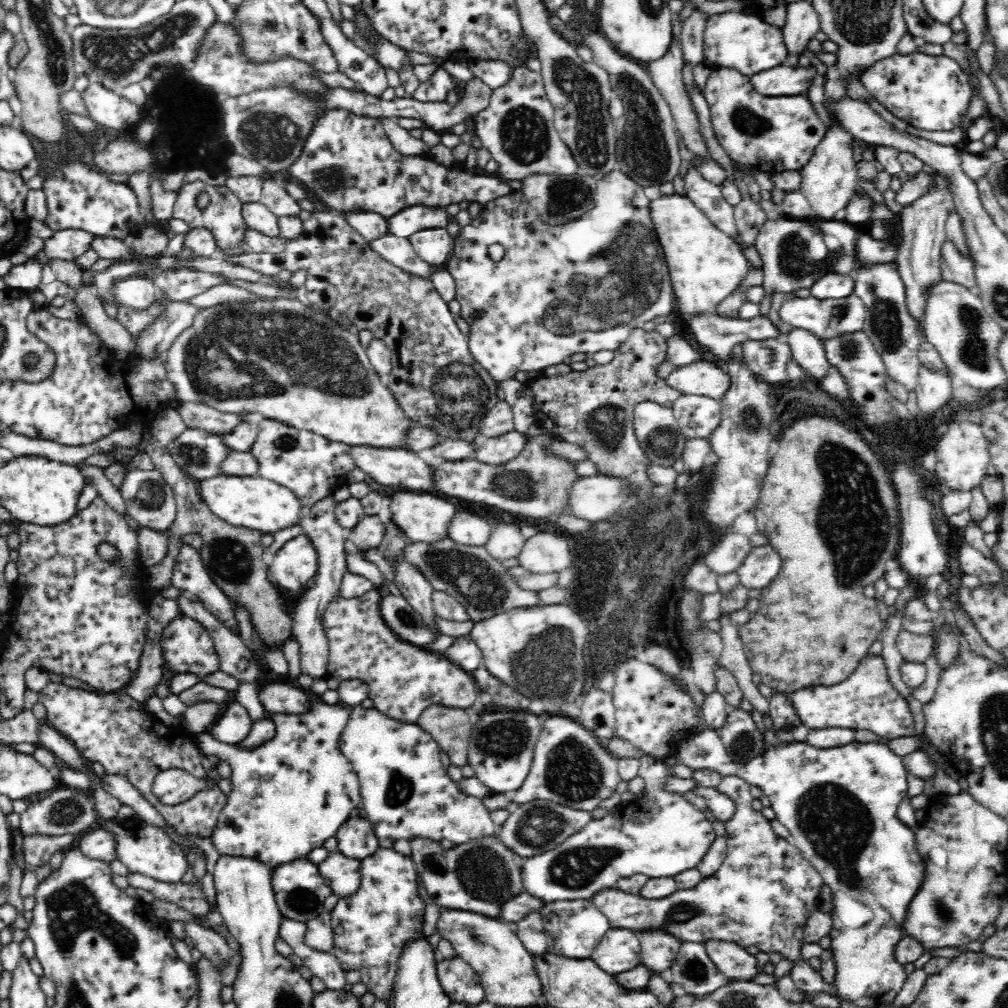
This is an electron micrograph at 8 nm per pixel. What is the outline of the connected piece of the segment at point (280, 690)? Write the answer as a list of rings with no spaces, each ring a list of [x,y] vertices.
[[[291,682],[270,683],[258,691],[261,702],[267,715],[276,713],[300,714],[308,712],[310,696],[306,696],[297,684]]]

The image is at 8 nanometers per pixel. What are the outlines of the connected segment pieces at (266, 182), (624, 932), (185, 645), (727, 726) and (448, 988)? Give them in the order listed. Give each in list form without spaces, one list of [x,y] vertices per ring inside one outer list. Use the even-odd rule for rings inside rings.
[[[281,173],[269,174],[263,180],[262,197],[259,202],[278,218],[298,216],[301,211],[297,201],[285,190],[284,185],[286,184]]]
[[[610,927],[592,951],[591,959],[608,974],[632,970],[642,962],[639,942],[637,931]]]
[[[180,612],[180,616],[176,616],[176,620],[172,620],[172,623],[168,624],[162,631],[161,648],[164,667],[167,671],[194,674],[200,679],[219,671],[220,658],[216,653],[208,630],[200,622],[185,616],[182,612]]]
[[[741,708],[728,714],[724,726],[718,730],[728,757],[736,764],[747,764],[765,752],[764,734],[751,715]]]
[[[460,955],[437,961],[436,971],[444,992],[453,1003],[466,1002],[472,1006],[485,1000],[479,976]]]

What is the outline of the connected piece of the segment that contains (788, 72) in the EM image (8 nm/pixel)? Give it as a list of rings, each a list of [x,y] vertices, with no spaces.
[[[780,65],[749,76],[753,89],[764,96],[796,96],[807,91],[816,75],[816,67]]]

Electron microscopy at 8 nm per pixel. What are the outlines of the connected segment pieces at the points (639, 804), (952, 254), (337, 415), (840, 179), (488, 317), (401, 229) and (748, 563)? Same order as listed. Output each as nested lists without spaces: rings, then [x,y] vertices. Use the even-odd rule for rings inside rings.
[[[644,755],[638,760],[638,775],[645,782],[643,791],[633,801],[622,802],[603,818],[590,819],[577,833],[568,835],[563,843],[536,856],[525,857],[521,870],[525,893],[544,904],[560,900],[591,900],[598,892],[616,888],[620,879],[635,874],[645,874],[650,879],[673,877],[690,868],[697,868],[717,837],[712,822],[682,794],[664,790],[665,778],[669,774],[662,758]]]
[[[948,238],[942,243],[940,262],[942,279],[977,292],[974,263]]]
[[[302,295],[297,299],[262,298],[262,301],[224,303],[200,309],[193,323],[167,350],[165,369],[168,382],[182,404],[203,402],[231,416],[252,413],[256,419],[278,420],[350,446],[405,448],[405,432],[414,424],[404,415],[385,379],[373,369],[359,333],[342,327],[330,317],[329,310],[312,306]],[[232,346],[246,351],[251,362],[234,360],[230,356]]]
[[[831,118],[831,126],[831,130],[818,144],[810,161],[799,171],[802,175],[799,191],[806,197],[812,217],[826,221],[832,221],[836,212],[846,208],[855,196],[855,189],[860,188],[856,163],[853,160],[853,148],[851,148],[851,143],[856,139],[844,131],[833,118]]]
[[[618,168],[602,178],[597,178],[597,180],[596,206],[594,206],[594,210],[588,210],[586,214],[582,214],[574,222],[568,222],[568,224],[562,224],[562,226],[548,226],[536,214],[532,204],[526,202],[521,190],[518,190],[518,192],[512,191],[511,194],[492,200],[484,205],[480,215],[472,219],[471,224],[463,226],[455,238],[455,245],[448,261],[446,261],[445,270],[450,272],[455,279],[455,299],[461,304],[461,310],[457,318],[466,322],[467,330],[470,331],[468,335],[469,352],[476,359],[478,366],[484,367],[497,383],[514,377],[516,372],[522,372],[522,370],[524,372],[535,370],[541,373],[542,370],[553,364],[564,362],[566,356],[571,357],[573,354],[578,354],[578,352],[584,352],[592,356],[599,350],[616,351],[628,338],[628,335],[631,334],[633,328],[642,327],[645,322],[654,320],[656,316],[668,316],[670,314],[674,315],[674,312],[676,313],[677,303],[668,274],[669,269],[665,262],[663,248],[650,218],[650,198],[644,194],[643,187],[636,184],[634,180],[631,180],[624,172],[619,171]],[[492,244],[500,244],[500,246],[504,247],[504,256],[500,261],[495,262],[488,255],[488,248]]]
[[[424,205],[412,206],[387,218],[389,232],[406,238],[409,238],[412,233],[426,228],[447,228],[448,222],[449,217],[444,209]]]
[[[766,544],[752,547],[735,572],[738,573],[739,582],[746,588],[763,589],[778,576],[781,566],[781,556],[775,548]]]

